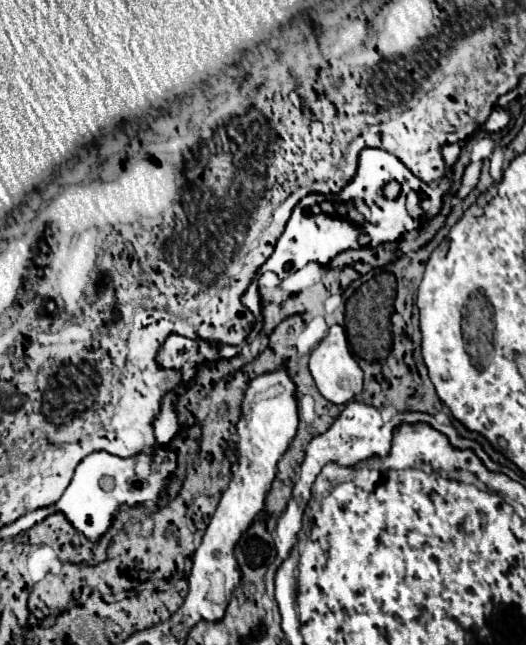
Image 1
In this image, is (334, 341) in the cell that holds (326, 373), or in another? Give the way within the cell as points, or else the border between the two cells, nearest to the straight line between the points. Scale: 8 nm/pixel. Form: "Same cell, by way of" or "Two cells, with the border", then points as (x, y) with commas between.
Same cell, by way of (328, 355)

